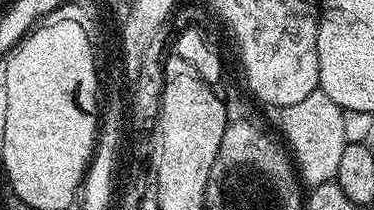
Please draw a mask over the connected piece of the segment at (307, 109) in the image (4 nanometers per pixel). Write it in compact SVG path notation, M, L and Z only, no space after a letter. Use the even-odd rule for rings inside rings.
M318 88L298 104L281 107L278 114L301 181L309 187L333 181L339 158L347 146L344 138L344 111L341 107Z

